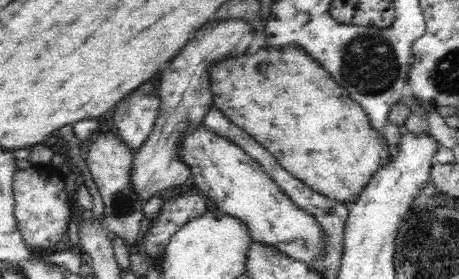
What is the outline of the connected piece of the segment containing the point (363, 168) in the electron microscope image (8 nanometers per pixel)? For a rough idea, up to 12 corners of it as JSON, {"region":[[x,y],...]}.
{"region":[[294,44],[217,60],[214,105],[355,202],[392,153]]}

